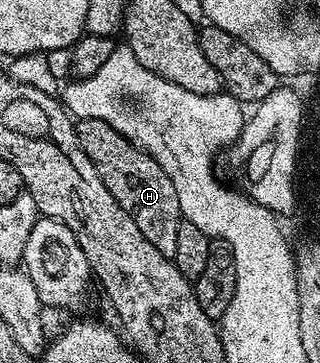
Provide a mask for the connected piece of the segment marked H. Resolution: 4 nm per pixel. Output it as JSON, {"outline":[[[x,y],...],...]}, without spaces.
{"outline":[[[81,118],[76,125],[78,142],[92,159],[100,179],[104,179],[104,187],[112,191],[116,203],[132,215],[136,227],[144,231],[144,239],[156,247],[168,258],[173,258],[176,251],[176,233],[179,222],[183,220],[182,212],[176,199],[176,187],[172,187],[172,179],[160,167],[156,159],[147,155],[146,150],[138,148],[124,135],[120,135],[108,123],[100,119]]]}

